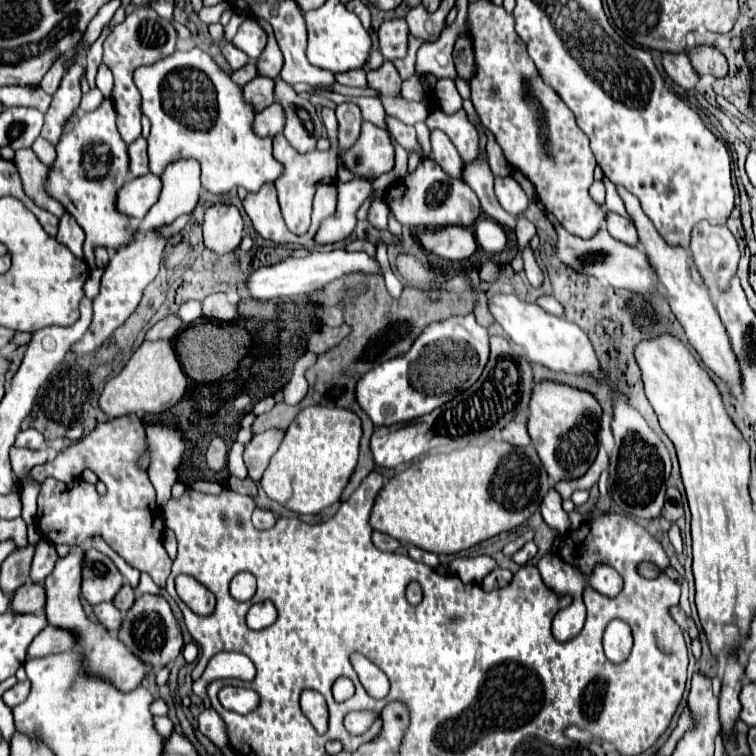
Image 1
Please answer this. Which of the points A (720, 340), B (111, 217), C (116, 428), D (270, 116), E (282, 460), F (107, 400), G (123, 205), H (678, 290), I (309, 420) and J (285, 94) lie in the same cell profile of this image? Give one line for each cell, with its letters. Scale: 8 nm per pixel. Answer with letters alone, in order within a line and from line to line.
A H
B
C
D
E I
F
G
J

